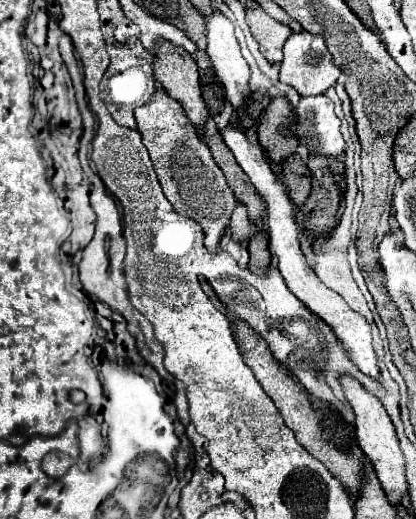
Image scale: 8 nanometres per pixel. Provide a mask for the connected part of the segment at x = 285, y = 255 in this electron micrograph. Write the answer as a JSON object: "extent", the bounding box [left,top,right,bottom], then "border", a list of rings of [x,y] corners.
{"extent":[221,124,381,382],"border":[[[227,124],[225,128],[221,128],[221,136],[223,136],[223,142],[227,144],[227,148],[233,152],[235,160],[239,162],[239,166],[243,168],[243,172],[251,178],[251,182],[257,186],[257,190],[261,192],[261,196],[267,200],[267,230],[269,230],[269,236],[271,236],[271,250],[273,254],[279,258],[279,272],[287,284],[287,288],[301,300],[305,302],[305,306],[315,314],[319,316],[323,322],[327,322],[333,332],[337,334],[337,338],[341,340],[343,348],[347,350],[347,356],[349,360],[367,376],[375,378],[381,382],[381,372],[379,372],[379,366],[377,366],[377,356],[373,352],[373,346],[371,346],[371,326],[369,322],[357,314],[355,310],[351,310],[347,306],[347,302],[333,290],[329,290],[319,278],[317,274],[313,274],[313,270],[309,268],[301,248],[299,248],[299,240],[297,240],[297,234],[299,234],[299,228],[295,224],[295,218],[293,218],[293,202],[291,198],[287,196],[285,188],[277,182],[269,162],[265,160],[263,152],[261,152],[261,146],[255,146],[249,142],[249,138],[237,130],[235,126]]]}

